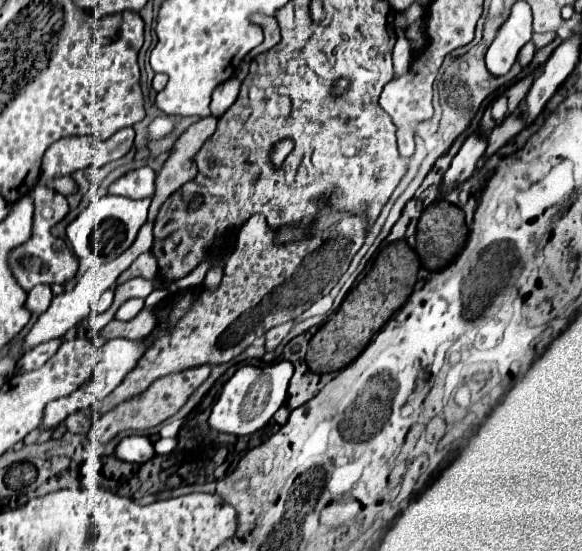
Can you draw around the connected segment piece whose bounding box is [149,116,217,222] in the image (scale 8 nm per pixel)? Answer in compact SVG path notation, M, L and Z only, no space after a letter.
M207 116L201 118L197 124L189 126L189 130L177 140L169 160L163 164L161 172L157 174L157 196L153 196L153 202L149 206L149 222L155 222L155 216L161 208L161 204L179 190L185 182L189 182L197 174L197 166L193 164L193 156L203 146L207 138L213 136L217 130L217 118Z

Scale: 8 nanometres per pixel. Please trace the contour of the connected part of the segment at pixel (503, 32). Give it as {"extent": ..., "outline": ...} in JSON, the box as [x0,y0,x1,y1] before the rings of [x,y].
{"extent":[485,2,533,76],"outline":[[[517,2],[505,20],[505,24],[499,28],[497,38],[487,50],[485,62],[491,76],[503,76],[511,70],[511,66],[517,60],[519,50],[531,40],[533,28],[531,28],[531,12],[525,2]]]}

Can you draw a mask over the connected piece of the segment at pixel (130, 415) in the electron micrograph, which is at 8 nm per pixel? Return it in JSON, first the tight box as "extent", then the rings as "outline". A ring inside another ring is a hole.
{"extent":[89,366,211,444],"outline":[[[201,366],[201,368],[193,368],[189,372],[177,372],[177,376],[167,376],[165,380],[157,380],[157,384],[153,384],[153,388],[149,388],[149,392],[145,392],[145,396],[133,398],[125,404],[119,404],[113,412],[107,412],[101,420],[93,422],[93,428],[89,432],[89,438],[99,442],[99,444],[107,444],[111,442],[119,432],[125,430],[147,430],[153,428],[161,422],[165,422],[167,418],[171,418],[173,414],[177,414],[183,404],[187,402],[187,398],[209,378],[211,368],[209,366]]]}

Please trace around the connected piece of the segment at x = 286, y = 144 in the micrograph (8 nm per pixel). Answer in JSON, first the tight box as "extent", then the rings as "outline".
{"extent":[270,139,294,168],"outline":[[[284,139],[278,142],[270,152],[270,158],[275,168],[280,168],[287,155],[293,149],[294,142],[291,139]]]}

